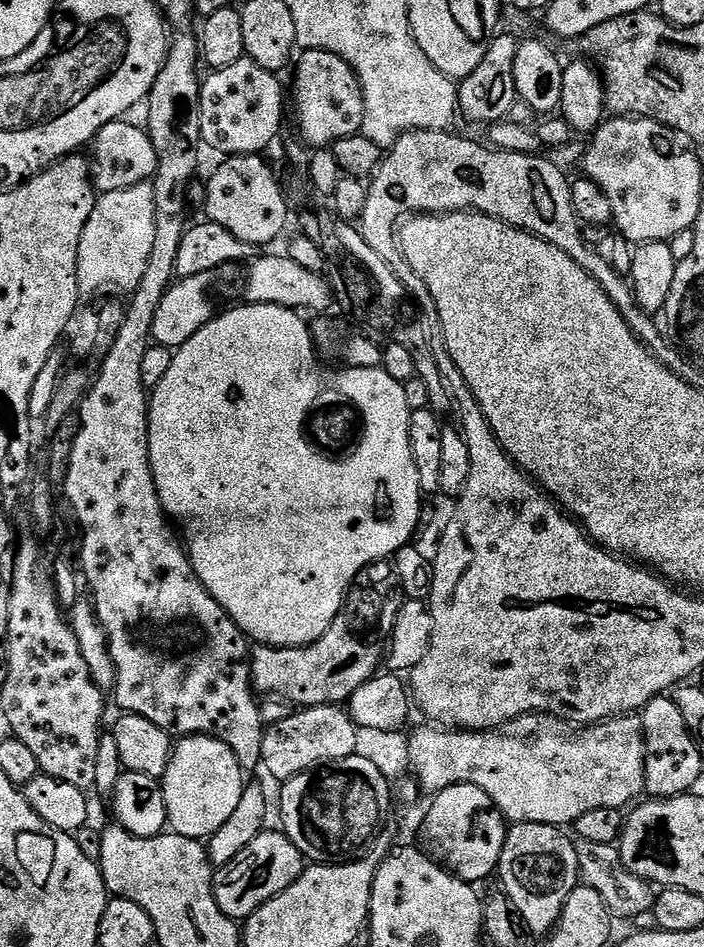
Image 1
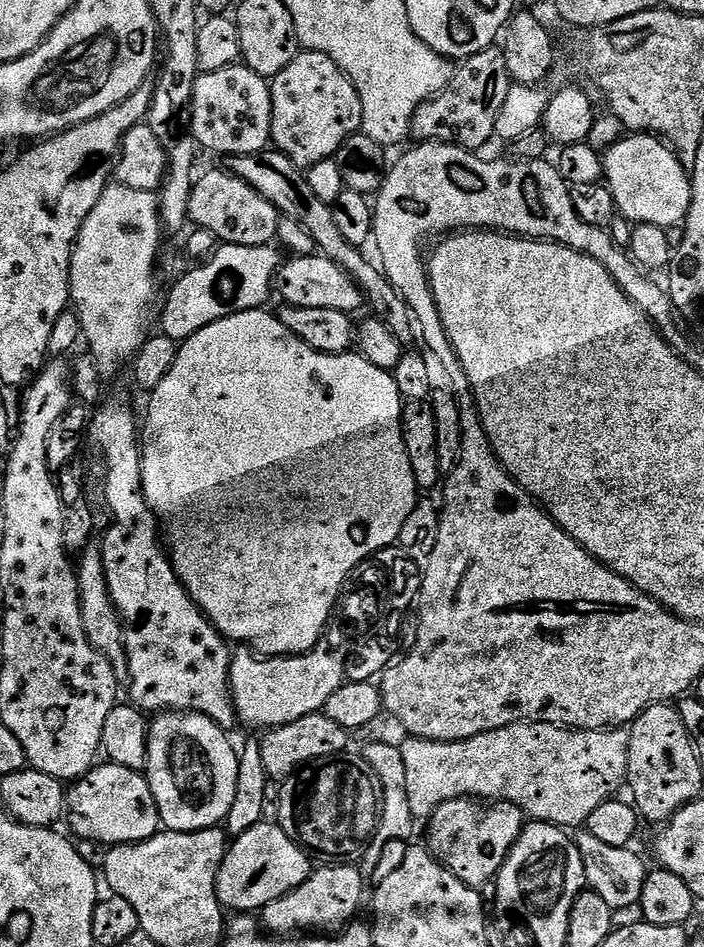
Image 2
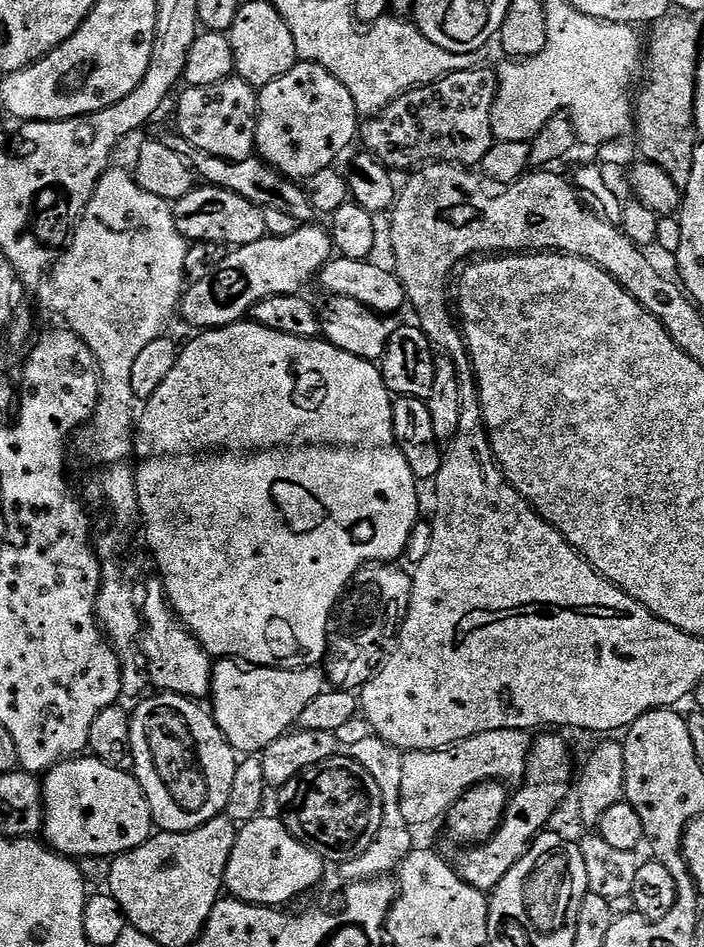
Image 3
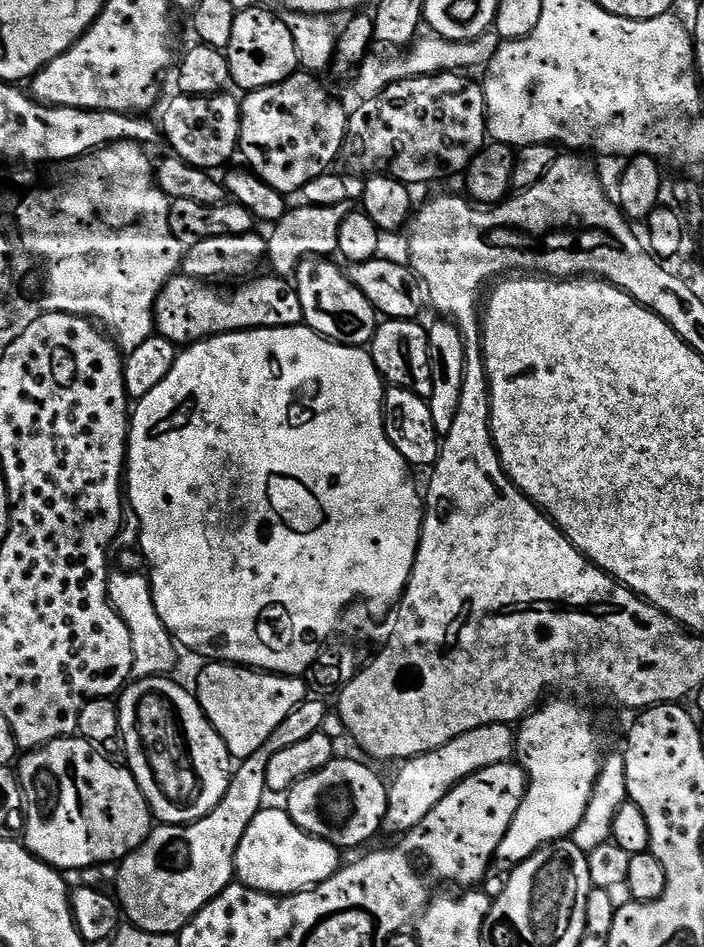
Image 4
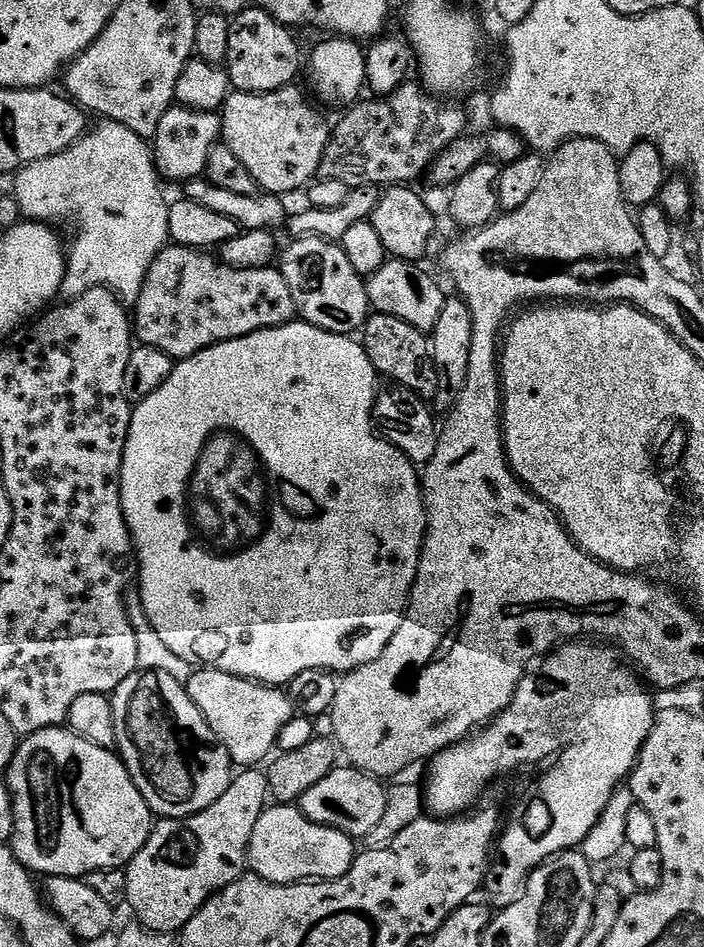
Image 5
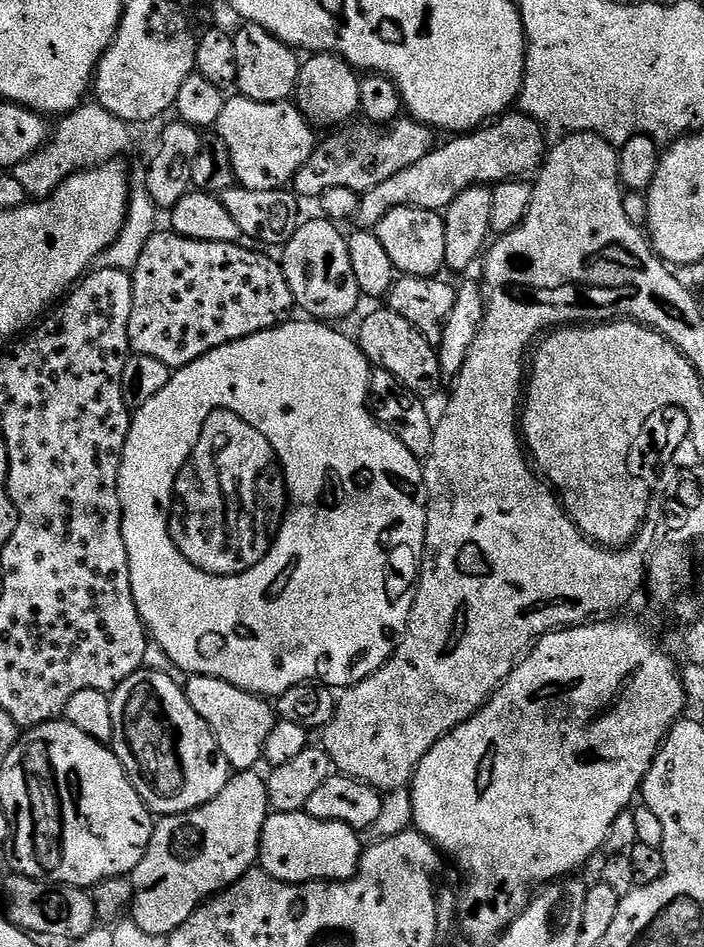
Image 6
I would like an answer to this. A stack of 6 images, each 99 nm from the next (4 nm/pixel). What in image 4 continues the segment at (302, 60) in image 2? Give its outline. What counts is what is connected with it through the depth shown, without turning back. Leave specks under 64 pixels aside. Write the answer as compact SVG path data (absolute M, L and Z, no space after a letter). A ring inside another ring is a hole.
M298 70L290 78L274 86L266 86L257 92L249 92L240 105L242 130L240 131L239 155L244 155L243 163L256 173L266 186L285 194L303 193L306 182L323 176L333 167L332 163L344 151L344 139L348 129L349 109L343 108L330 93L324 89L319 75Z

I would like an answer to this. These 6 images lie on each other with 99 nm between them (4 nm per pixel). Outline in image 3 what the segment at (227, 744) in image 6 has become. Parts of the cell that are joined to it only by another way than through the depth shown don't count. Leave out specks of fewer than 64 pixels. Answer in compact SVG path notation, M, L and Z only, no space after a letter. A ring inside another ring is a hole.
M220 658L212 665L210 711L236 753L260 754L280 736L287 736L302 710L325 691L325 675L316 666L261 668L259 664Z

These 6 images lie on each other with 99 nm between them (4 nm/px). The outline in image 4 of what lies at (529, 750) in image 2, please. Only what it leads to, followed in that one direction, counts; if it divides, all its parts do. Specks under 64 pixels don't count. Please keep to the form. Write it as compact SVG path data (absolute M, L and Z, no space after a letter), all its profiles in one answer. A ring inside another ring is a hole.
M491 724L478 726L478 730L470 730L450 742L446 746L438 746L438 750L430 750L421 756L413 756L411 760L399 765L400 773L388 784L388 809L384 819L387 831L407 834L412 831L455 784L460 784L467 776L478 770L486 770L486 766L498 766L509 763L516 751L516 732L510 724Z

